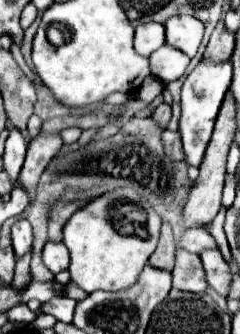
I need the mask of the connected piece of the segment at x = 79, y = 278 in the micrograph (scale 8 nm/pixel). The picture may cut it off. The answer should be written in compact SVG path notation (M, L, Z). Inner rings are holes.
M116 188L112 192L104 192L104 194L96 196L94 200L86 202L82 208L78 208L78 212L74 212L68 218L68 224L64 224L64 230L62 230L62 242L68 246L70 256L72 256L70 268L68 268L72 274L72 282L76 282L88 294L96 292L96 290L118 292L118 290L132 286L158 242L160 216L156 216L156 210L152 208L152 204L146 203L147 208L144 208L147 210L145 228L148 233L148 238L144 240L138 236L122 236L110 224L108 208L116 200L128 200L132 204L144 206L144 198L138 192L134 192L132 188Z

